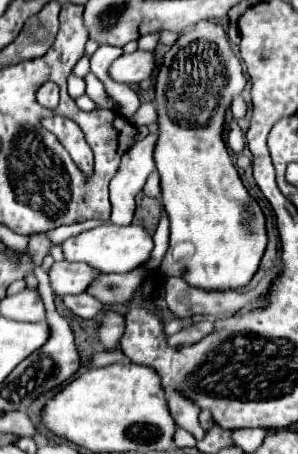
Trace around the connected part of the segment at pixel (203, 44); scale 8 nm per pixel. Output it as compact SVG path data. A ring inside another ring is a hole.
M199 21L193 31L183 33L167 51L157 75L155 95L159 111L159 139L155 163L161 175L161 199L171 221L171 243L161 263L167 275L183 277L191 287L203 291L233 291L251 283L259 271L267 247L265 215L257 201L245 189L225 143L221 141L225 109L245 87L245 75L239 59L231 51L225 29L217 21Z

